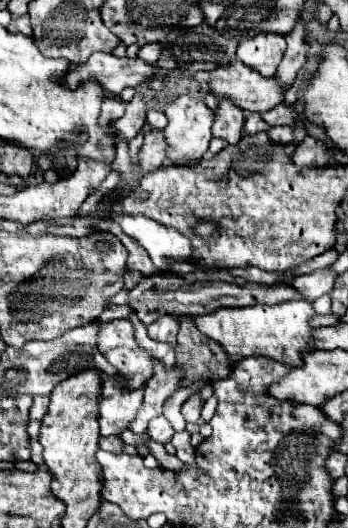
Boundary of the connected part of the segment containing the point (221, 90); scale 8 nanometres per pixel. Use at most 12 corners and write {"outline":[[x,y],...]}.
{"outline":[[233,60],[211,72],[215,96],[247,112],[285,100],[277,76]]}

